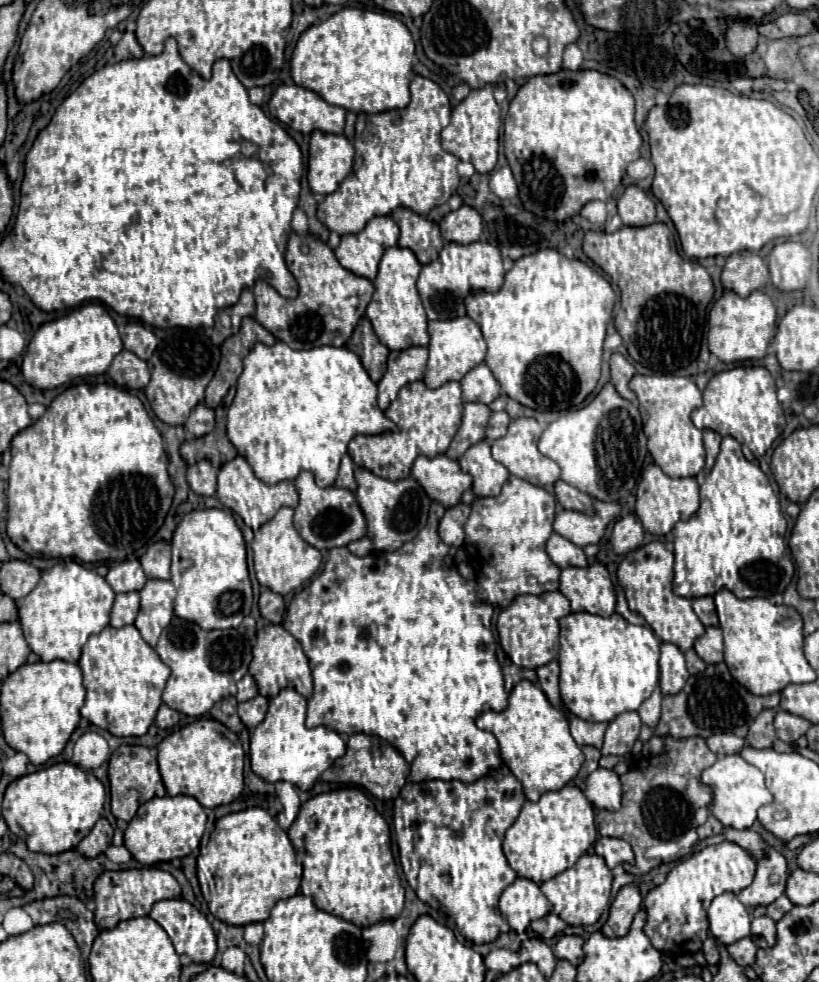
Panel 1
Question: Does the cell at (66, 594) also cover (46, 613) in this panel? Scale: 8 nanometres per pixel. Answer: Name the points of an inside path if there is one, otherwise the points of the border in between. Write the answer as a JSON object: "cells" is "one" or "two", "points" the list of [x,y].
{"cells":"one","points":[[46,610]]}

